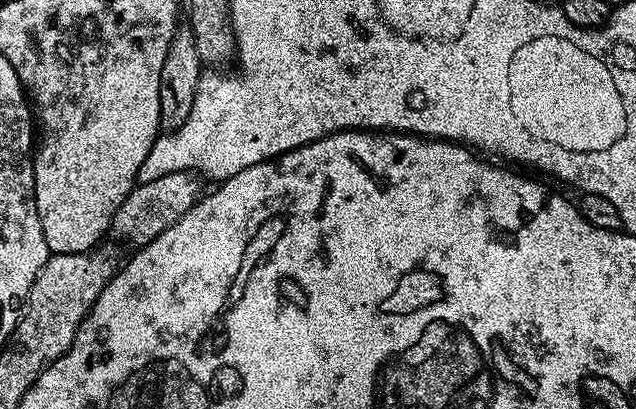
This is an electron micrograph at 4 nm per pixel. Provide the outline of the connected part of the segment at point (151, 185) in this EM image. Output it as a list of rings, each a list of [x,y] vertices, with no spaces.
[[[170,172],[170,176],[158,176],[158,180],[133,186],[126,200],[122,200],[116,210],[116,215],[112,217],[111,233],[116,233],[120,238],[128,237],[132,248],[146,245],[162,232],[166,232],[166,228],[178,224],[178,220],[182,220],[182,216],[190,212],[192,205],[200,201],[200,182],[201,179],[191,172]]]

